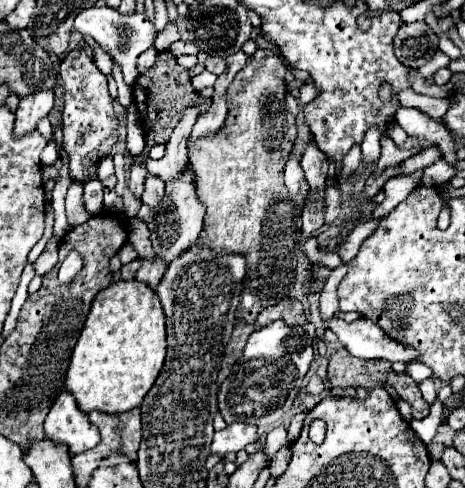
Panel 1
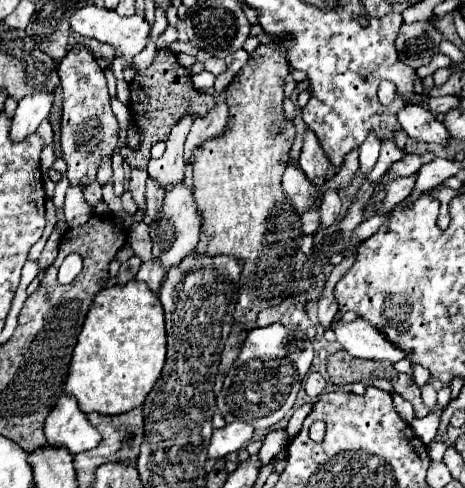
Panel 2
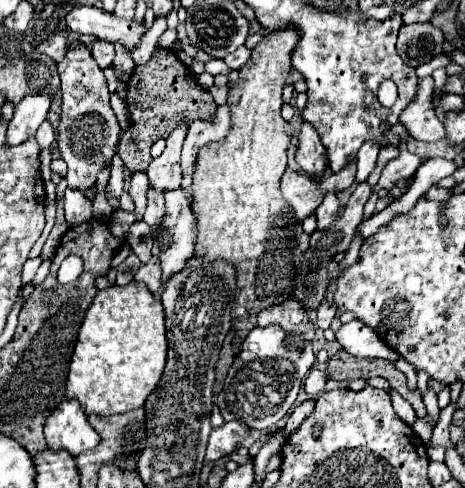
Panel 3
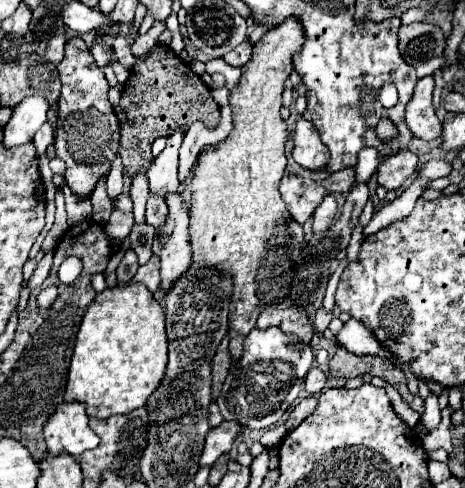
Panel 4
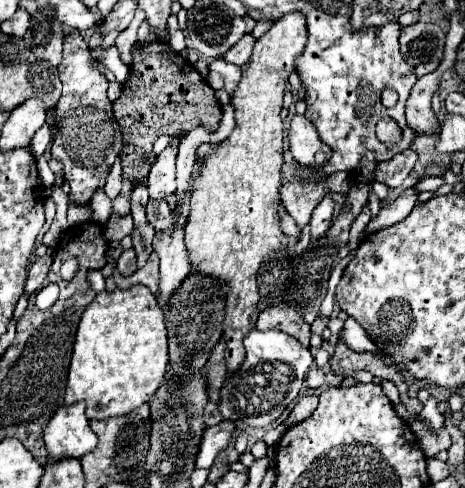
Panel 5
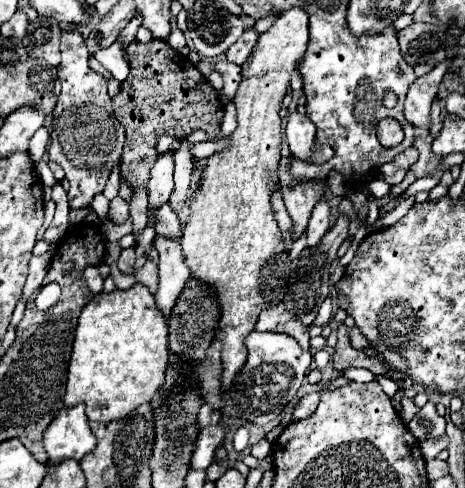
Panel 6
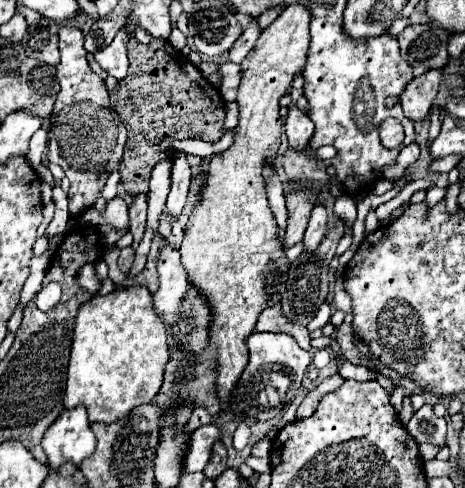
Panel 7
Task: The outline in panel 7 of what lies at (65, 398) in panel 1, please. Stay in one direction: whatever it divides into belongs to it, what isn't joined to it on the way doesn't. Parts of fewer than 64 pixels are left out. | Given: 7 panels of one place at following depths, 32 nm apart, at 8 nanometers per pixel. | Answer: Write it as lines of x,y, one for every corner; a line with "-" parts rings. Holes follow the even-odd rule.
84,406
62,410
52,428
44,434
42,448
50,468
60,468
64,462
80,464
96,448
96,436
90,430
90,420

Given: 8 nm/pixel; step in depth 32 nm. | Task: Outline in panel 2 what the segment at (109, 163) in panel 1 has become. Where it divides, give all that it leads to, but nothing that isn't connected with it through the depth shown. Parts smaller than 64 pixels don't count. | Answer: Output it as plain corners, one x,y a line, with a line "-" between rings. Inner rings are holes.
111,158
105,159
102,161
99,167
99,170
96,175
96,180
98,180
101,186
104,186
111,178
112,173
113,170

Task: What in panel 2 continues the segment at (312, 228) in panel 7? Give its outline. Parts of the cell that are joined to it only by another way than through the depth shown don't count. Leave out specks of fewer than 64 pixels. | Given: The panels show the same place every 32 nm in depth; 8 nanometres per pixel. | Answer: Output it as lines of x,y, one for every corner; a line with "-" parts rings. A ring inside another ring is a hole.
326,190
322,204
320,204
320,214
322,214
322,228
328,228
340,214
340,196
338,190

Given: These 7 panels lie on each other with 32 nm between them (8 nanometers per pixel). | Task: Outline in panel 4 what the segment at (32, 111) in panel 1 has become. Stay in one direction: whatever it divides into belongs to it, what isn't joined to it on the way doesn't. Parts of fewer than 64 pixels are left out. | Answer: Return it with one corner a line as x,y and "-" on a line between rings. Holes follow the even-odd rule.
28,96
16,104
10,122
4,126
4,146
12,148
26,144
46,122
48,108
50,104
42,96

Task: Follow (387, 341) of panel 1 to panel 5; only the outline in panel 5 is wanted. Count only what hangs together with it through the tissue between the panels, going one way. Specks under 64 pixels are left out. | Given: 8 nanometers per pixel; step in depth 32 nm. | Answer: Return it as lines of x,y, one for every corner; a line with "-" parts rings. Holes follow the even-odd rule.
348,318
344,322
344,330
340,332
340,338
348,344
348,348
352,348
354,352
372,352
372,354
380,354
380,350
374,346
376,342
368,336
368,332
354,320

